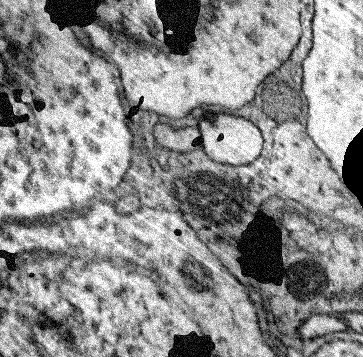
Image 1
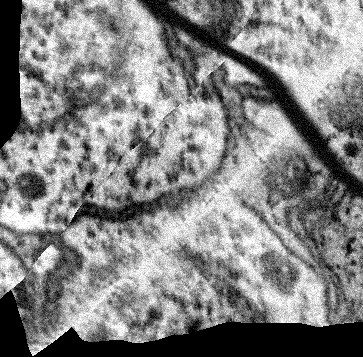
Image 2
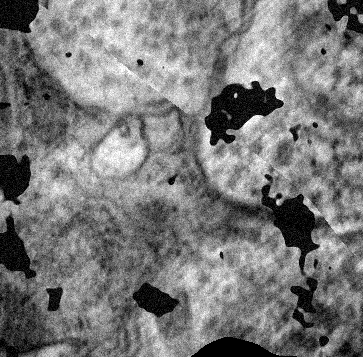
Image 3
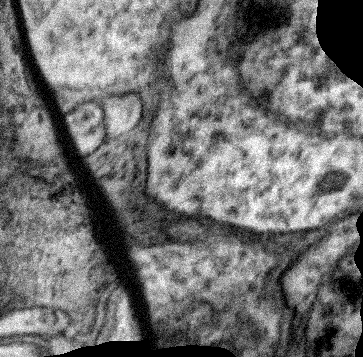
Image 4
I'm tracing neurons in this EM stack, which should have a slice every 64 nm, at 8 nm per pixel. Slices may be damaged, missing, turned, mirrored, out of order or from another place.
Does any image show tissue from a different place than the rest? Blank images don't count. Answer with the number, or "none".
none

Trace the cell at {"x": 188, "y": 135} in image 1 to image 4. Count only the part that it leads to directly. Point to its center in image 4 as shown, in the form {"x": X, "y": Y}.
{"x": 123, "y": 111}

